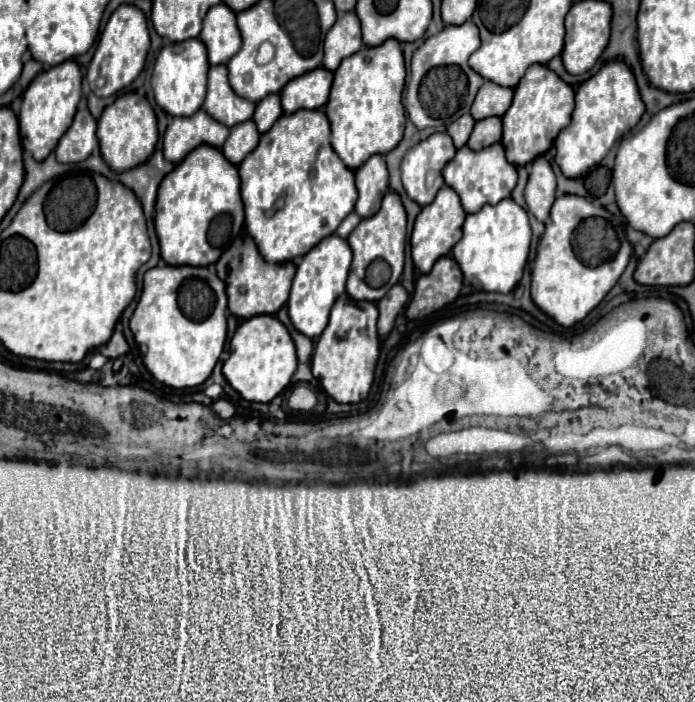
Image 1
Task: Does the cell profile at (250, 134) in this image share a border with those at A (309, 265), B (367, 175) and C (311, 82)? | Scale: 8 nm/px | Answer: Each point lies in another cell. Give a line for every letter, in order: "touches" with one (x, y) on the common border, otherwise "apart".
A: apart
B: apart
C: apart

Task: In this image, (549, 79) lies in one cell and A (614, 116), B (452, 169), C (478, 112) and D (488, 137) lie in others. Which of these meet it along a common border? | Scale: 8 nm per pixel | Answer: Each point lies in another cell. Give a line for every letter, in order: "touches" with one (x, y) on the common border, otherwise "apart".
A: touches (570, 119)
B: touches (505, 155)
C: touches (509, 104)
D: touches (502, 129)

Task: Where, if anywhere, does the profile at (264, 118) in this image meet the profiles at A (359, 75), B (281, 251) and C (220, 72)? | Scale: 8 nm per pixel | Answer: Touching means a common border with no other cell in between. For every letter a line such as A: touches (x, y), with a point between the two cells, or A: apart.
A: apart
B: touches (273, 124)
C: touches (254, 111)

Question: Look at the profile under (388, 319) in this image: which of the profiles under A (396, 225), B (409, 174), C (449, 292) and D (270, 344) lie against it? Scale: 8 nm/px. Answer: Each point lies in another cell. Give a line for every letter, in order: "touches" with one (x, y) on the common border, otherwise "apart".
A: touches (387, 291)
B: apart
C: touches (406, 303)
D: apart

